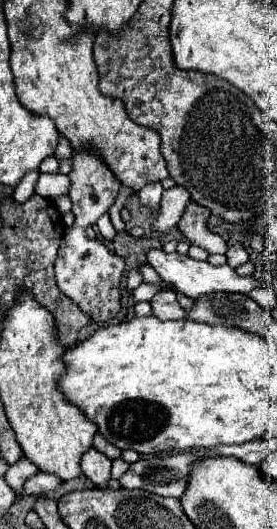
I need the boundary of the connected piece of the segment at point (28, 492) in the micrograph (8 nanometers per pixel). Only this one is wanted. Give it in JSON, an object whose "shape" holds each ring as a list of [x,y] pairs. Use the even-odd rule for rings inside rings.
{"shape":[[[38,472],[34,476],[30,476],[26,482],[24,482],[24,488],[22,488],[22,496],[36,496],[36,494],[42,494],[42,492],[50,492],[54,488],[60,486],[60,480],[52,474],[44,474],[44,472]]]}

